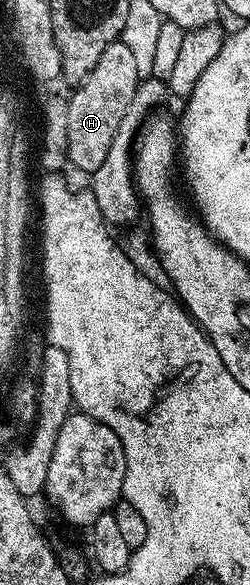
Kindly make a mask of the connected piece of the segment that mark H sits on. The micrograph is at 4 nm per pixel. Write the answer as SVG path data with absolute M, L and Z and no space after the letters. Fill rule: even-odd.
M121 41L108 45L100 53L100 61L92 73L77 84L74 95L69 96L68 105L68 160L80 170L91 173L100 169L104 157L112 146L112 139L120 121L132 105L140 78L136 69L135 54Z

